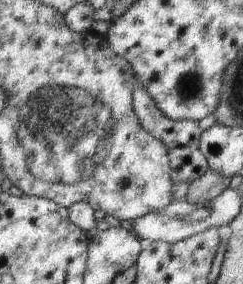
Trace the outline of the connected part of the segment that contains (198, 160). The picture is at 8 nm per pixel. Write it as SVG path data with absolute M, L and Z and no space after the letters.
M139 81L135 82L134 108L145 130L154 134L155 138L162 139L167 146L167 150L170 150L171 178L174 179L175 185L198 181L210 172L211 168L207 157L200 149L203 130L199 128L199 122L178 121L169 118L162 110L158 110L155 99L151 98L150 93L145 90L145 87Z

